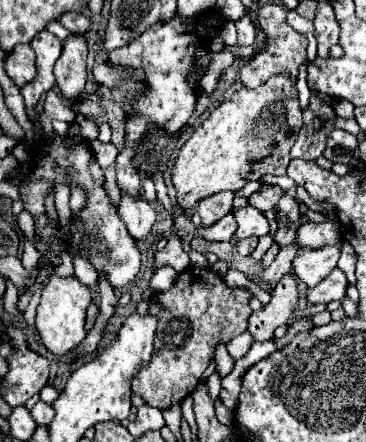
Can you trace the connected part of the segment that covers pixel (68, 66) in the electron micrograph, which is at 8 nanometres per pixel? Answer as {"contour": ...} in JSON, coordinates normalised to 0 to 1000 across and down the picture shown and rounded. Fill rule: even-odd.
{"contour":[[[202,81],[175,95],[169,127],[158,131],[148,149],[148,172],[153,172],[153,195],[164,199],[164,213],[208,235],[235,199],[240,186],[240,158],[235,158],[235,86],[230,81]]]}

